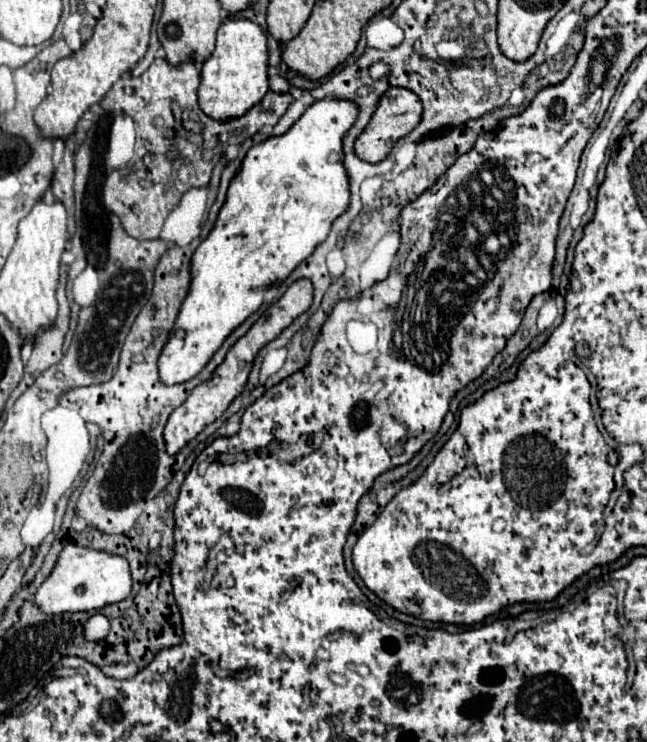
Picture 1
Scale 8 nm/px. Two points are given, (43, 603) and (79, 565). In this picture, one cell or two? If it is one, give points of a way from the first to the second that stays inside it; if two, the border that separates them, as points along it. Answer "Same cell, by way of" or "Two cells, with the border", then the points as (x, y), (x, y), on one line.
Same cell, by way of (62, 590)

